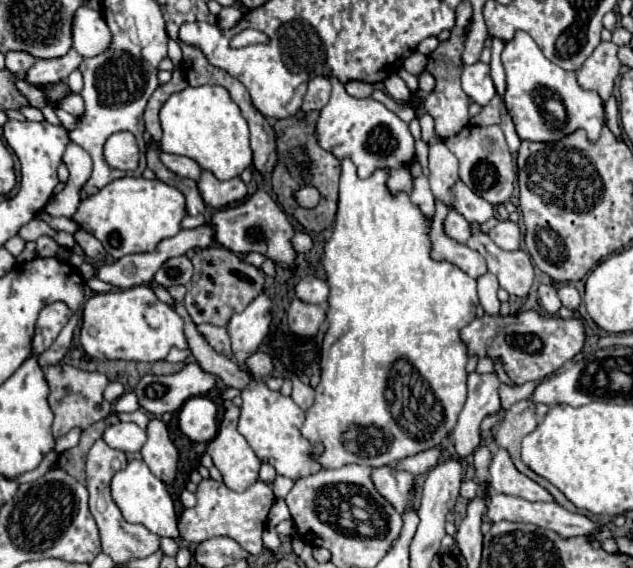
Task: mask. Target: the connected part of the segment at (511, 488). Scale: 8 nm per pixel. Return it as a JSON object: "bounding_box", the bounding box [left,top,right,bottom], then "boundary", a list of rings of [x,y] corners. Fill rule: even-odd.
{"bounding_box":[490,449,554,501],"boundary":[[[498,449],[498,453],[492,457],[490,485],[498,493],[516,495],[516,497],[522,497],[526,501],[554,501],[554,497],[544,487],[540,487],[530,477],[522,475],[514,467],[508,451],[502,451],[502,449]]]}

